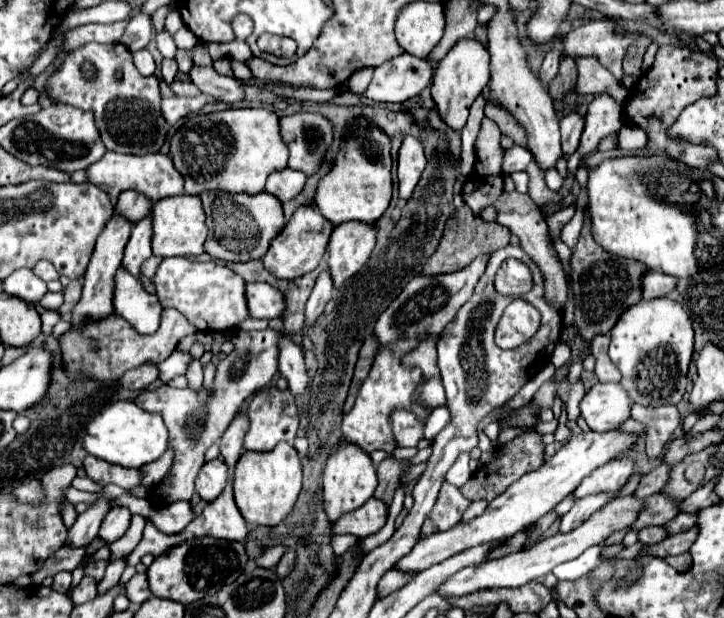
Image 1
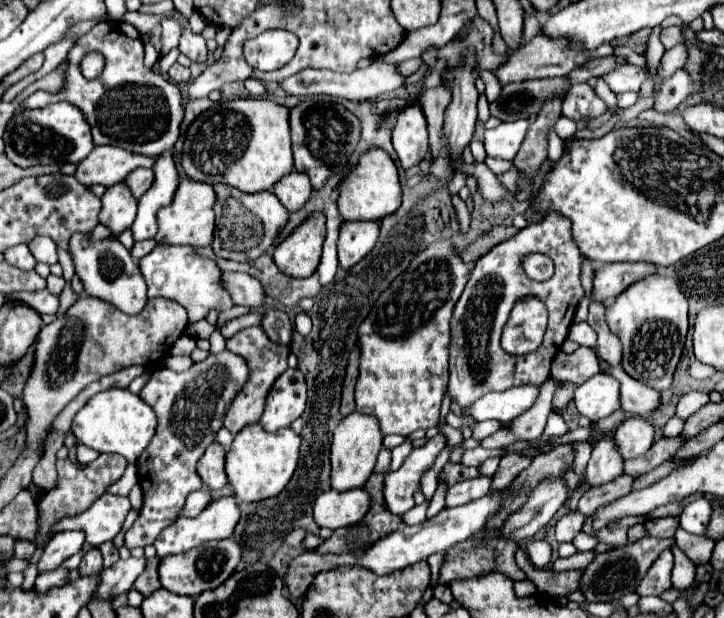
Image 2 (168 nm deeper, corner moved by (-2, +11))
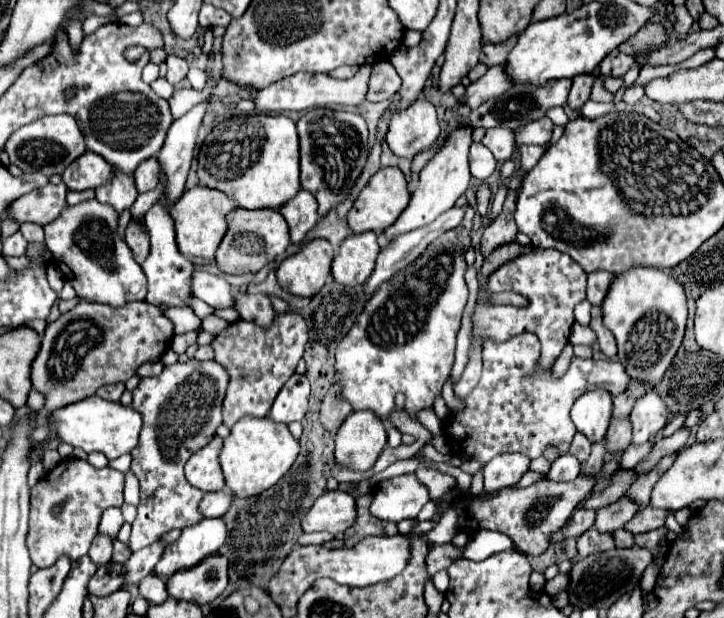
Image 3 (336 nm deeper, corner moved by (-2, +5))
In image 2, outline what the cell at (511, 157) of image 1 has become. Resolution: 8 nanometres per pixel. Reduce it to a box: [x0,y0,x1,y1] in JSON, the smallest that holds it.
[485,120,529,160]

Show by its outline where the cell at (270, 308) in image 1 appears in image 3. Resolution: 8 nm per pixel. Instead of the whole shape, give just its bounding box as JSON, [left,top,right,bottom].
[191,270,233,308]

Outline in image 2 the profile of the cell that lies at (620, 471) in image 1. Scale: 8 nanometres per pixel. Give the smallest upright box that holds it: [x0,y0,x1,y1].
[615,416,653,460]

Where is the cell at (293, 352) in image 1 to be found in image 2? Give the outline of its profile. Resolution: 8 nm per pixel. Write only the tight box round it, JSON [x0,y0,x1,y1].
[261,310,293,348]

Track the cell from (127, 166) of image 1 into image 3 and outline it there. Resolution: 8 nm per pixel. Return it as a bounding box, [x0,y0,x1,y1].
[61,152,113,190]

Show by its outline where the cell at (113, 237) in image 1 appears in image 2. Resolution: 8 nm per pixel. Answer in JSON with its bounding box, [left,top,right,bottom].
[99,182,137,238]

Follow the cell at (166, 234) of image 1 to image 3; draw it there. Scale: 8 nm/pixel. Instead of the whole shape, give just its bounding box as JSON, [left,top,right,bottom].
[171,186,237,258]

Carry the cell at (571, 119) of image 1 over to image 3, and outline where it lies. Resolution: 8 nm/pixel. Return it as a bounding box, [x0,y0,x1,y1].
[569,74,595,112]

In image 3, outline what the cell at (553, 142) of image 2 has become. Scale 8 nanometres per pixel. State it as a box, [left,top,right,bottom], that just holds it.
[515,118,553,148]

